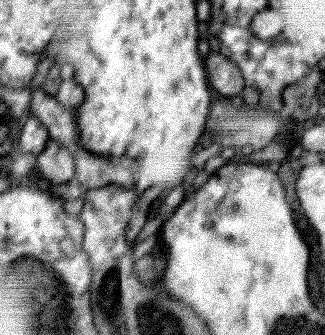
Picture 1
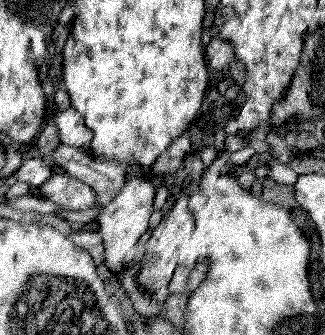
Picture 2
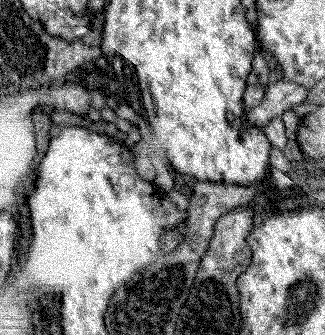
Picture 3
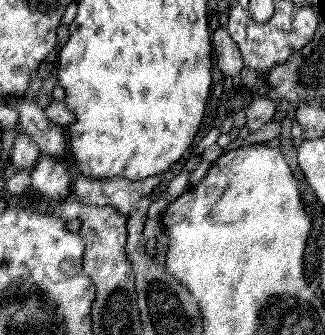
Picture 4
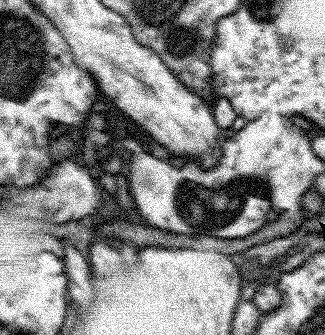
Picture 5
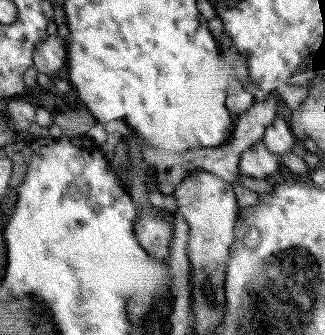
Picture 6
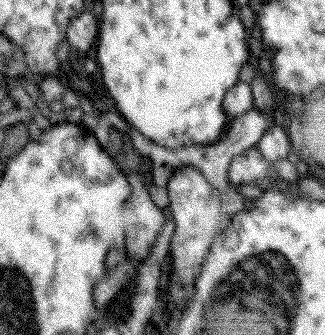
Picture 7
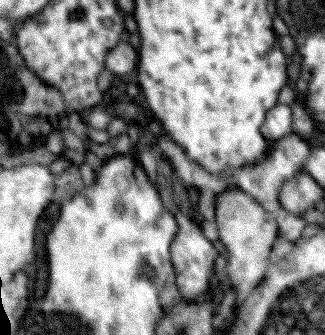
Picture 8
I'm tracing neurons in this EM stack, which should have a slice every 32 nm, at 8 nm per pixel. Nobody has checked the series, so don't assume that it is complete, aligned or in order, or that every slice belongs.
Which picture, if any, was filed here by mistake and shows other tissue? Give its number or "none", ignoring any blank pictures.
5

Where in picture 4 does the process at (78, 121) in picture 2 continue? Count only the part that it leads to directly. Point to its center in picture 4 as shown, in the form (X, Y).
(58, 114)

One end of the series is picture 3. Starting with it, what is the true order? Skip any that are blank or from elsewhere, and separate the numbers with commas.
3, 4, 1, 6, 7, 8, 2

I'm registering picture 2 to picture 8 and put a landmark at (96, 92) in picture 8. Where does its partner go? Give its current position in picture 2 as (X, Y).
(248, 83)

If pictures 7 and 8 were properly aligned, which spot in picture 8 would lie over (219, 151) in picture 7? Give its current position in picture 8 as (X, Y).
(269, 175)

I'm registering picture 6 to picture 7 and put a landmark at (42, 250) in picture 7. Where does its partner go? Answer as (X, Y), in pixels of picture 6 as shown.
(59, 275)

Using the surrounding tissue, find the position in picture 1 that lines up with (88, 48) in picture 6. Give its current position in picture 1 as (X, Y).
(185, 69)

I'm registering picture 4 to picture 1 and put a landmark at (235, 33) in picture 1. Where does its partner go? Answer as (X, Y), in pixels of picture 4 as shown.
(239, 11)

